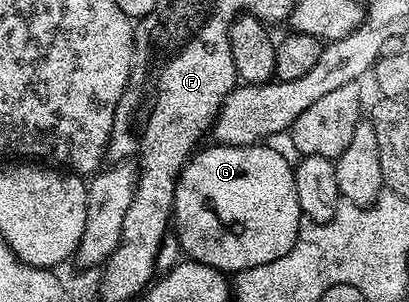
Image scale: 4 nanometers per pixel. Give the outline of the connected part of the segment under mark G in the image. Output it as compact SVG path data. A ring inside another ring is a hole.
M214 143L211 146L211 149L199 148L174 182L172 229L181 252L189 260L221 269L227 275L237 275L244 269L260 267L264 263L272 263L272 259L280 259L280 255L288 255L288 251L292 251L292 243L296 243L298 229L304 220L300 211L300 199L296 199L294 166L288 163L288 159L272 151L266 143Z

